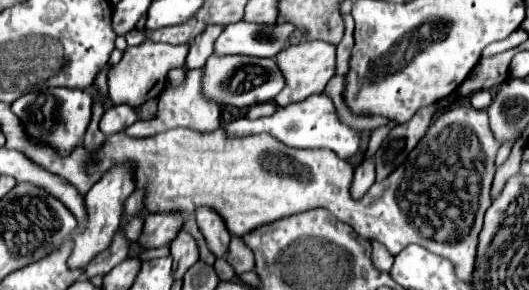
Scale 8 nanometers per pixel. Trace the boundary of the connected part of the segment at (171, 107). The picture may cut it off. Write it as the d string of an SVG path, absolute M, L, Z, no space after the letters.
M204 68L198 70L188 70L186 78L180 86L168 86L160 98L158 98L158 112L152 120L138 120L132 126L128 126L124 130L126 136L132 138L146 138L146 136L154 136L158 132L164 132L168 128L192 128L198 132L212 132L216 130L216 126L220 126L220 104L206 98L202 92L202 78L204 78Z

